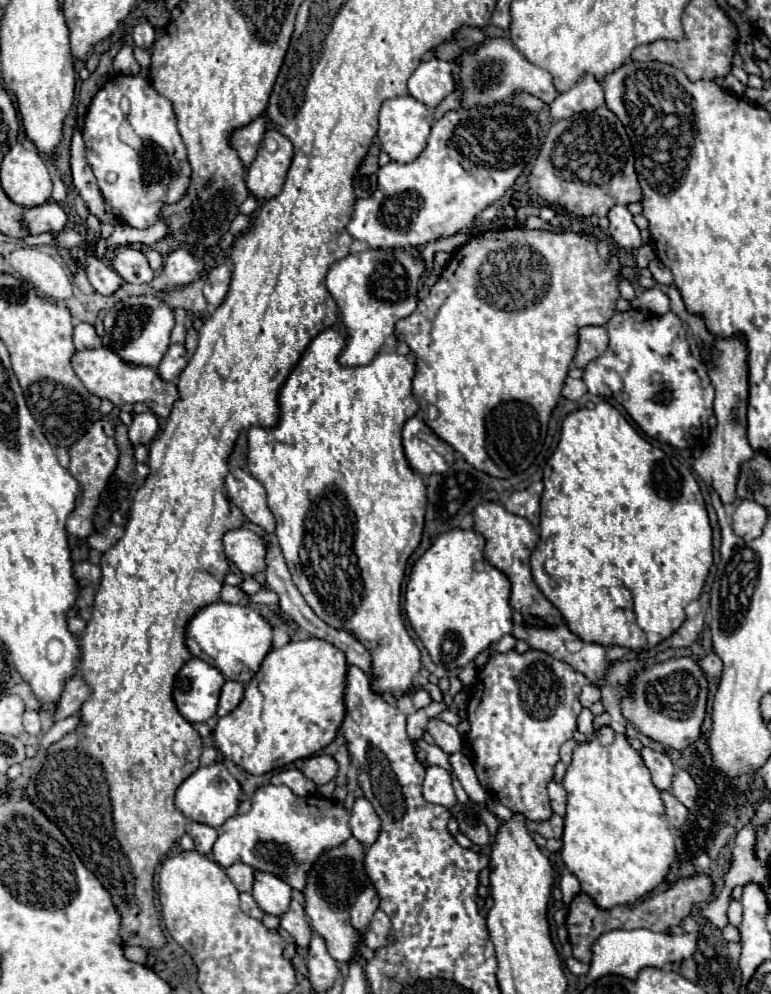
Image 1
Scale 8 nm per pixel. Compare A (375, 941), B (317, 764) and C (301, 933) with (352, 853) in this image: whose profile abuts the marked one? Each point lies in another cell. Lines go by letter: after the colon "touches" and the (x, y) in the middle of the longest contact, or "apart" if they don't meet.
A: touches (366, 944)
B: apart
C: touches (305, 913)

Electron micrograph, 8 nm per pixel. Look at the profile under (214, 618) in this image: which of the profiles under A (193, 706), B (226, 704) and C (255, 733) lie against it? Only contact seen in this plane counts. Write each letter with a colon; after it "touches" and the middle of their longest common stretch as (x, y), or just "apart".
A: touches (212, 665)
B: touches (237, 681)
C: touches (259, 667)

